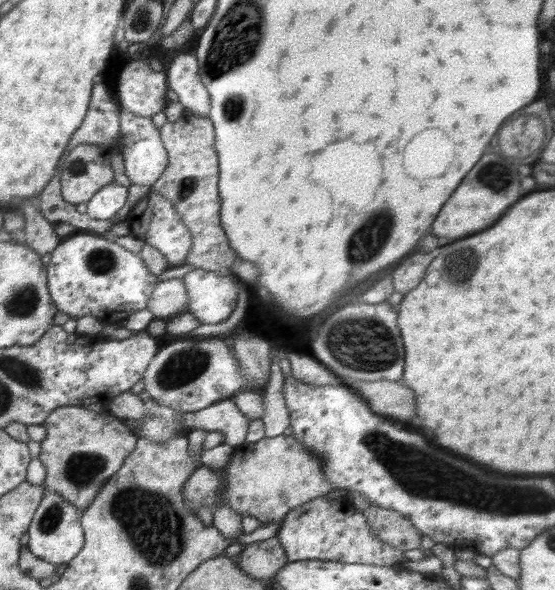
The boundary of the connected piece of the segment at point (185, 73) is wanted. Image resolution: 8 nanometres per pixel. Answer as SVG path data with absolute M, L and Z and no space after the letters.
M177 55L166 71L168 88L173 89L185 111L209 116L210 95L199 77L198 61L195 55Z

